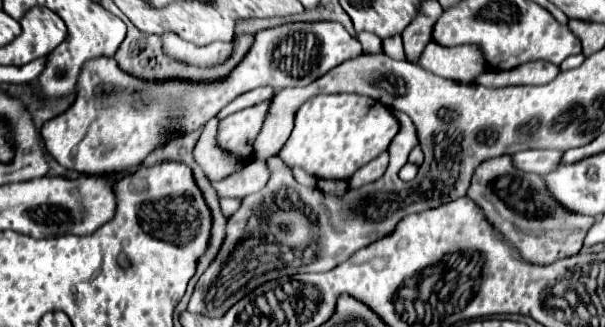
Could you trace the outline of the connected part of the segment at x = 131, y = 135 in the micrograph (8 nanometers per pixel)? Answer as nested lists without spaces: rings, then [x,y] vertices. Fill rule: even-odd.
[[[315,21],[285,23],[257,31],[253,45],[241,63],[227,77],[213,83],[187,79],[149,81],[125,73],[113,57],[91,59],[81,67],[73,105],[61,115],[45,121],[41,137],[47,153],[65,169],[85,175],[131,171],[157,147],[197,131],[235,97],[263,85],[277,89],[309,85],[345,59],[353,59],[353,55],[361,55],[361,43],[357,43],[341,23]],[[113,91],[115,97],[101,97],[105,93],[111,95]]]

